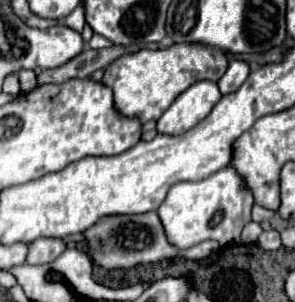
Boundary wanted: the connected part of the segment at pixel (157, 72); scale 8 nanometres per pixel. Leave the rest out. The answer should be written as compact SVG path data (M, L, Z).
M175 43L165 49L139 49L135 53L121 55L105 69L103 83L113 89L115 107L123 115L135 115L143 123L159 119L163 111L197 81L217 81L229 67L229 57L221 49L209 49L201 43Z

